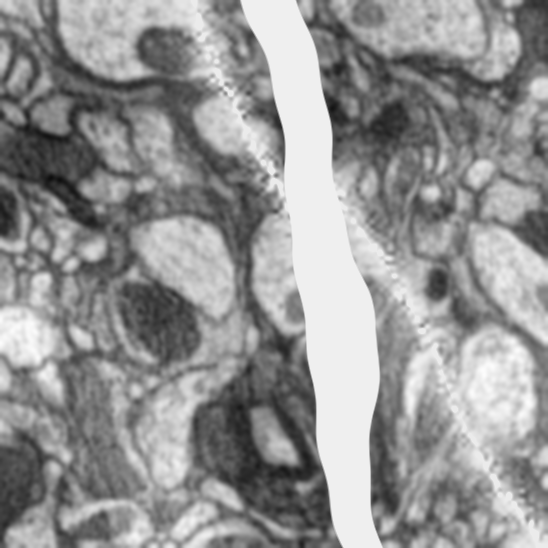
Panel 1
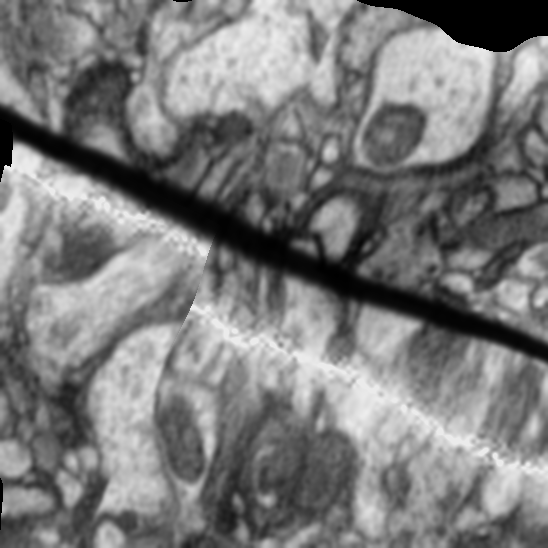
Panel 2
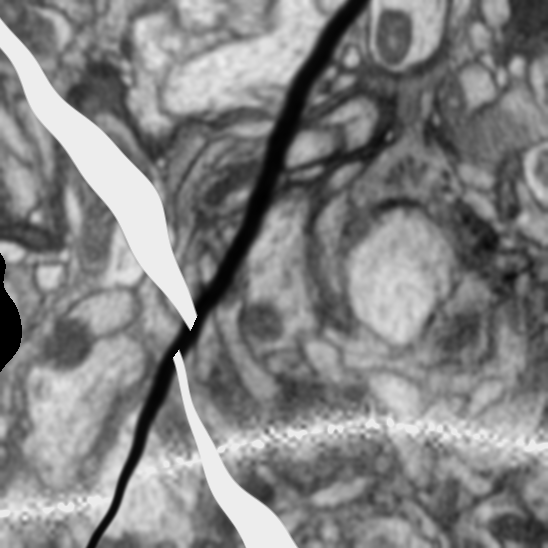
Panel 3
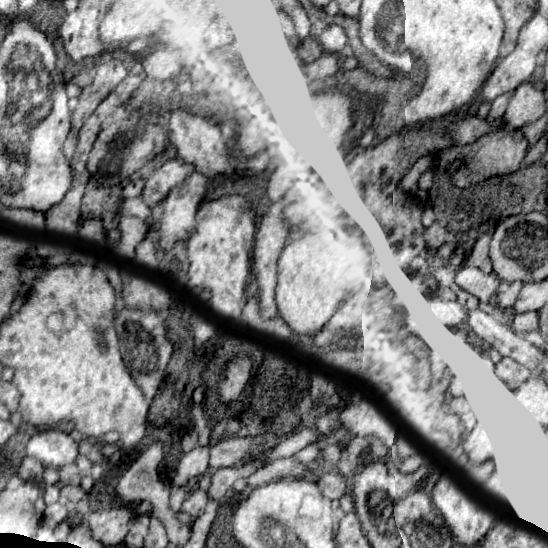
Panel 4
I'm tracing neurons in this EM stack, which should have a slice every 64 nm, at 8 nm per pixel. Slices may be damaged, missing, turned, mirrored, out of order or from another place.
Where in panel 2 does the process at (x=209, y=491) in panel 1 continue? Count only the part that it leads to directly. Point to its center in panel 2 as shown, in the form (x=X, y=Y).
(x=302, y=539)

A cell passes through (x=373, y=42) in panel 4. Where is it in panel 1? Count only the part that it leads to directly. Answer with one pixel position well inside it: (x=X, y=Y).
(x=126, y=25)

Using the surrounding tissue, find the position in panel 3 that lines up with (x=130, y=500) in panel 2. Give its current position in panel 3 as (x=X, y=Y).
(x=130, y=520)

